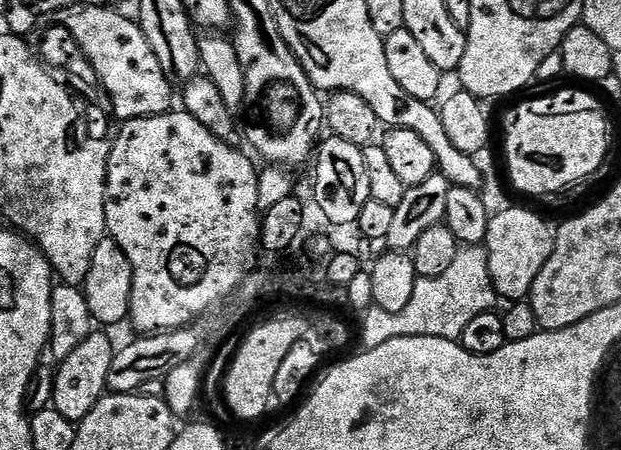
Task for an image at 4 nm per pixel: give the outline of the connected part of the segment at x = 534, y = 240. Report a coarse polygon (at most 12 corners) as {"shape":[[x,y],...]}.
{"shape":[[512,206],[482,243],[501,299],[523,302],[550,260],[554,230]]}

